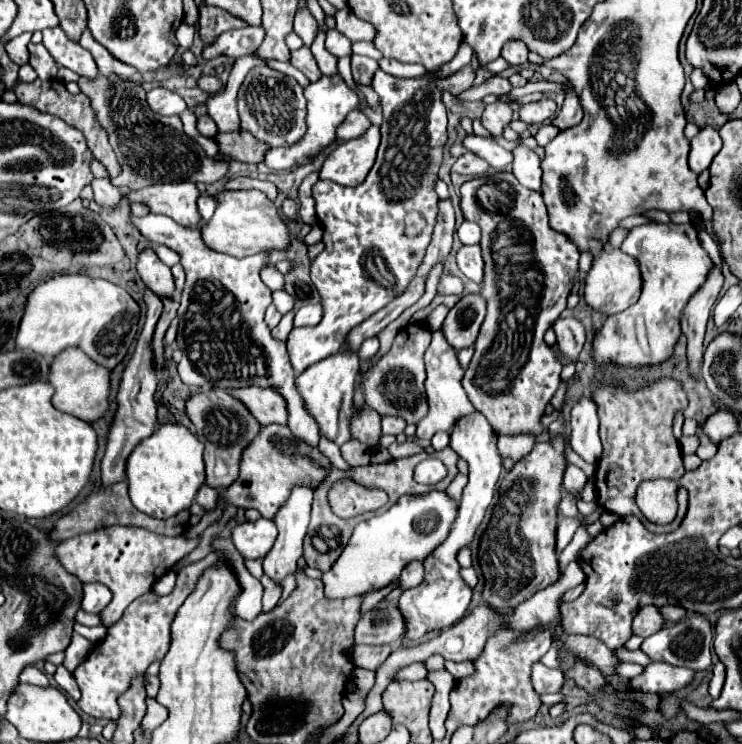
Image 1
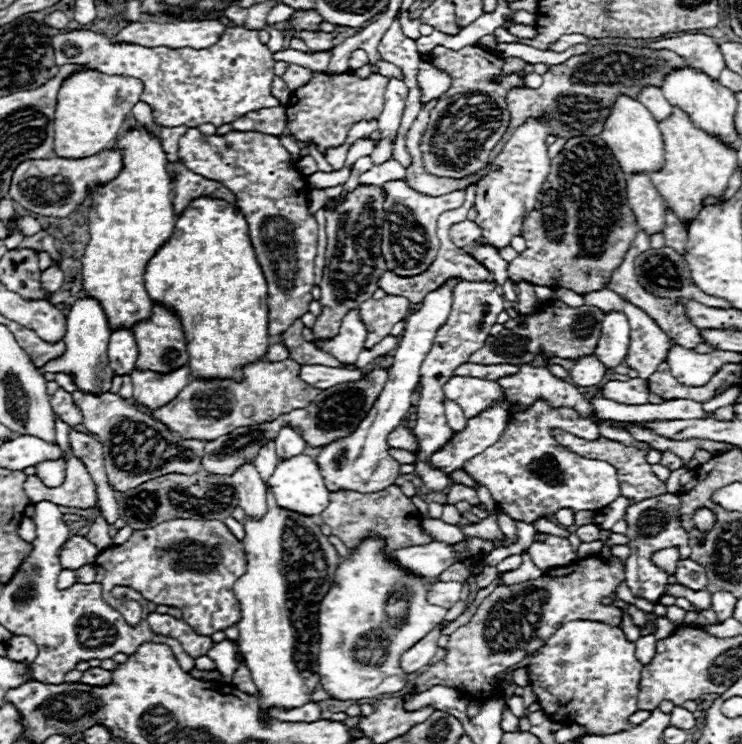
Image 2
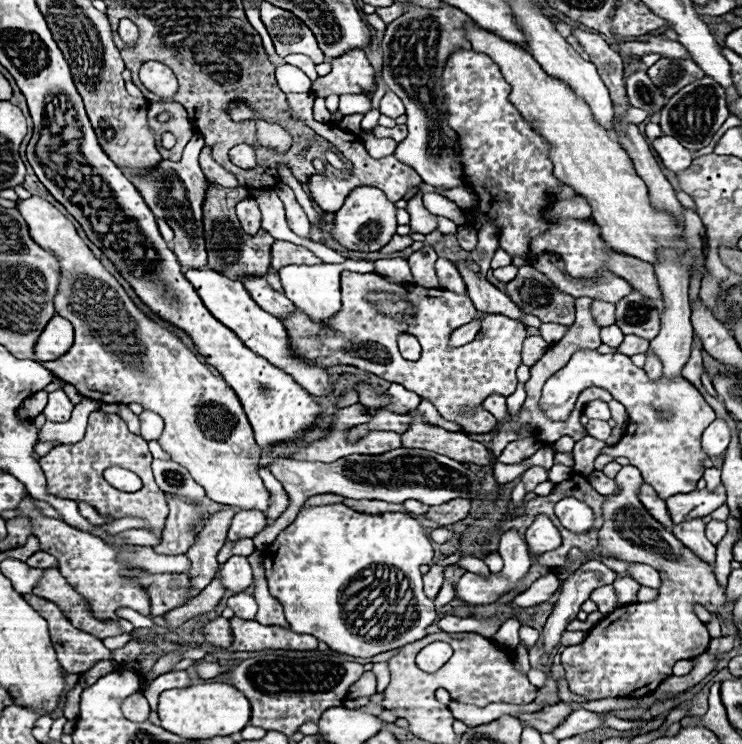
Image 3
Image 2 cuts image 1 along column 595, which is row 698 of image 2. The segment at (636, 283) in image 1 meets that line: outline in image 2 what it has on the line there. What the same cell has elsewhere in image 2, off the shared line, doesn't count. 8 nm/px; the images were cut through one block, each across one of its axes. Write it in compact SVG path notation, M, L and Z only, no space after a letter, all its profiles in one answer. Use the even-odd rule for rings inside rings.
M268 486L268 508L262 518L244 520L242 546L246 552L246 574L242 574L234 584L234 594L242 608L242 618L238 622L240 630L240 652L244 664L252 672L256 686L260 688L260 706L282 706L286 710L300 708L310 702L310 694L318 684L318 610L322 598L328 594L334 582L334 572L338 570L340 556L328 538L320 532L314 516L304 516L294 510L280 508Z

